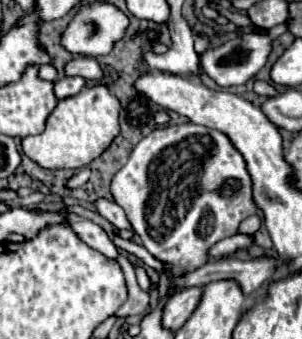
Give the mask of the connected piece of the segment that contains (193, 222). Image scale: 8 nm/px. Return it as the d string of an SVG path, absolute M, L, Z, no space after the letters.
M177 124L155 128L131 152L129 162L113 176L113 200L125 210L135 234L139 234L149 254L167 266L171 278L195 272L209 262L209 248L221 238L239 232L239 224L257 212L251 196L251 176L241 152L223 132L203 128L199 124Z

